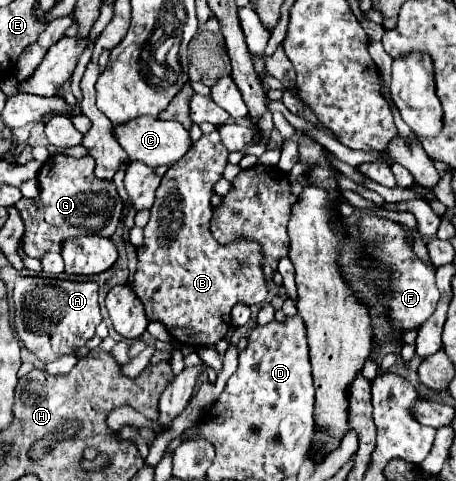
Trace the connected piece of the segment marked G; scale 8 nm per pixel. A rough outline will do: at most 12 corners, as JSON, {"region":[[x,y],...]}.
{"region":[[50,155],[16,207],[26,255],[112,237],[122,199],[92,155]]}

